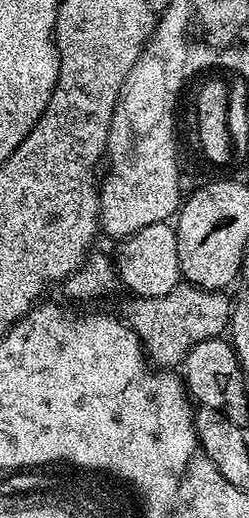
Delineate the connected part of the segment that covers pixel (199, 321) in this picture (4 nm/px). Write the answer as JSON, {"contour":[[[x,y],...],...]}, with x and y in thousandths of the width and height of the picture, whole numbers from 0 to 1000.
{"contour":[[[723,546],[679,569],[542,573],[530,583],[526,606],[506,606],[502,618],[558,649],[578,681],[639,708],[731,707],[779,666],[823,654],[896,651],[928,625],[932,575],[908,564],[787,550]]]}

